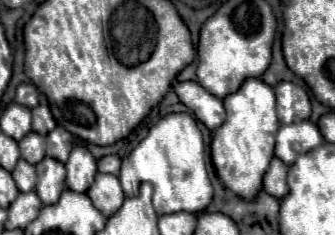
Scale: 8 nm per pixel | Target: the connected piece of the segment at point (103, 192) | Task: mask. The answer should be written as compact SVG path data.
M98 172L96 178L94 178L94 184L90 186L90 190L86 194L104 216L114 214L124 202L122 186L120 186L118 178L112 176L112 174Z

